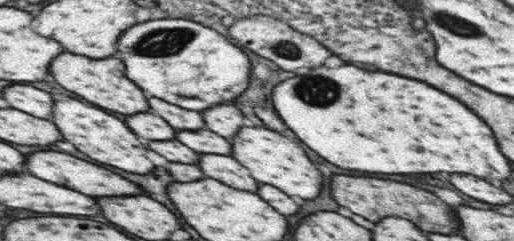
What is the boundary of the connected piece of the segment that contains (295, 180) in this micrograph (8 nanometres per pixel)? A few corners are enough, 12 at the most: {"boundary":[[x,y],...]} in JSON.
{"boundary":[[243,126],[231,156],[263,184],[315,198],[323,176],[295,142]]}

